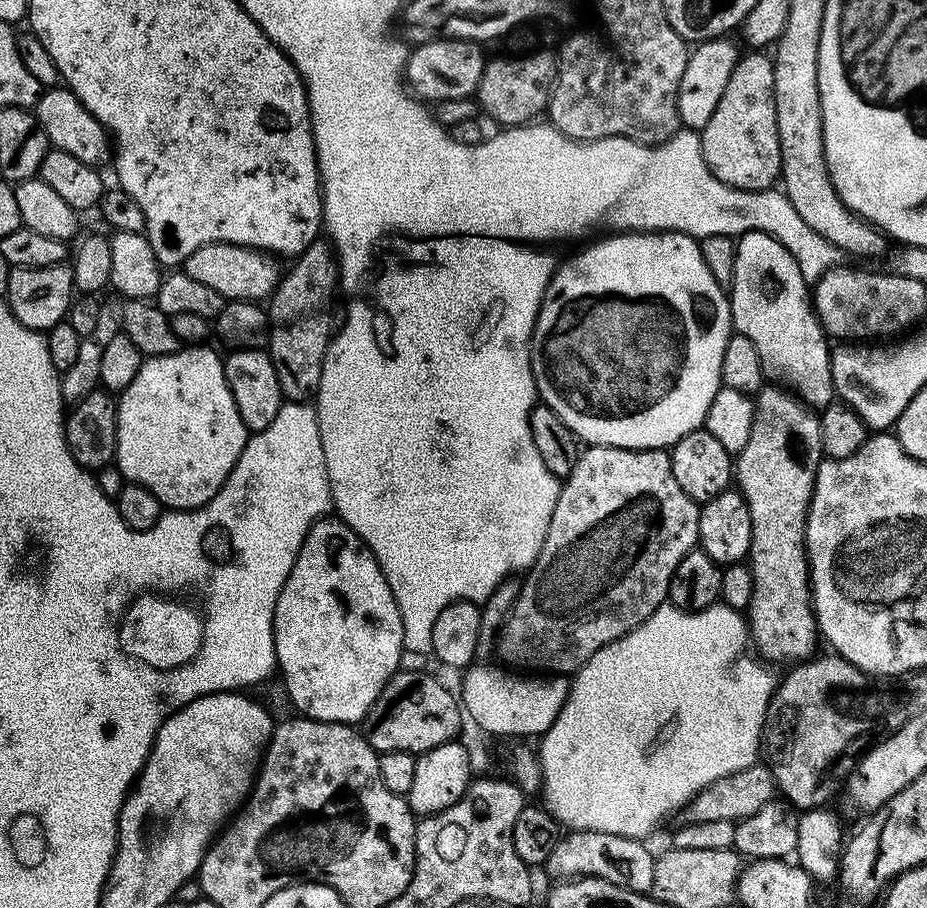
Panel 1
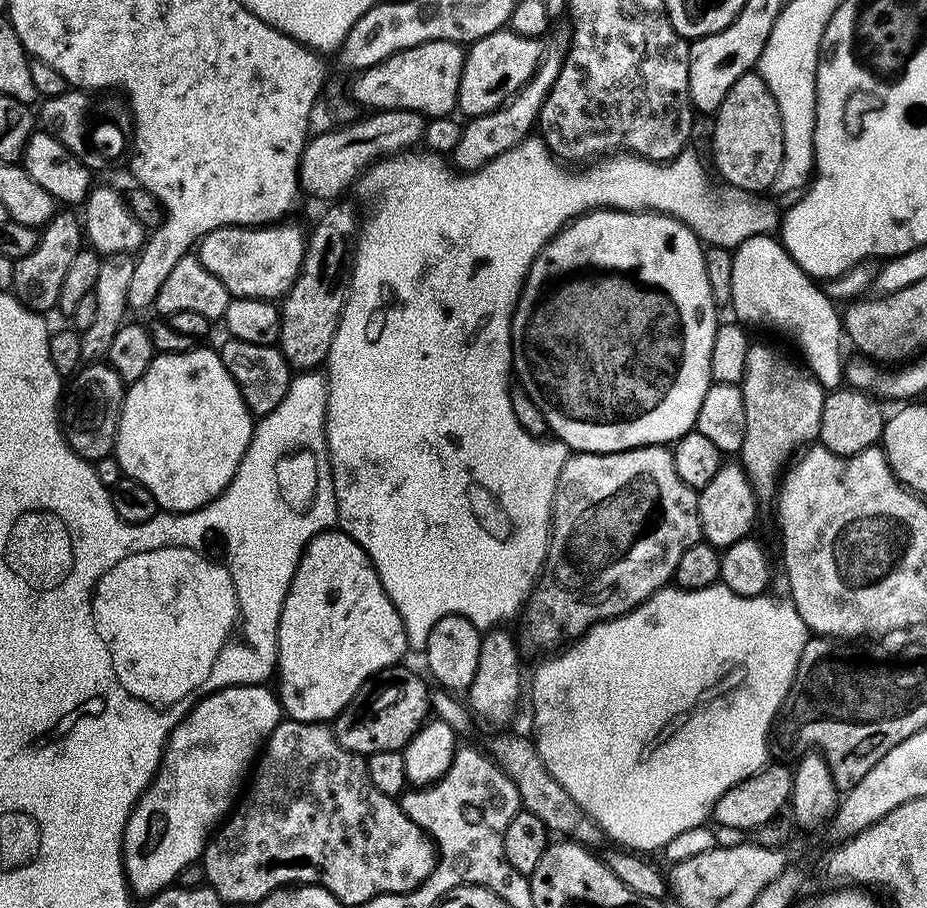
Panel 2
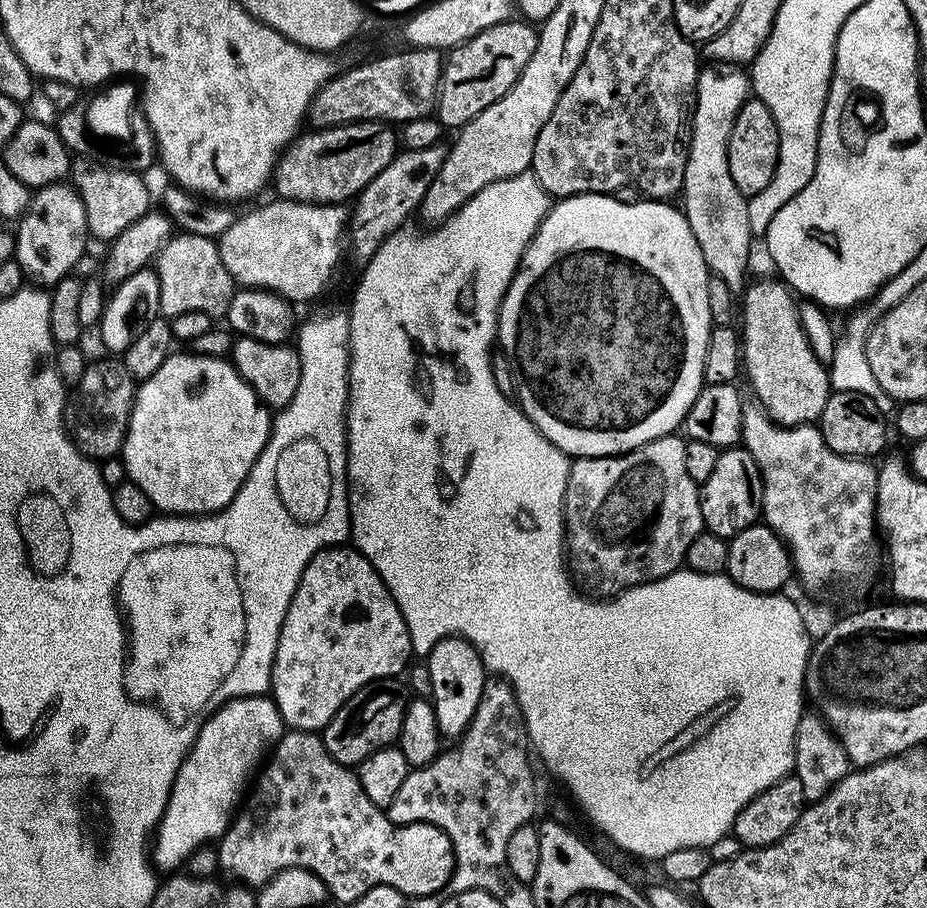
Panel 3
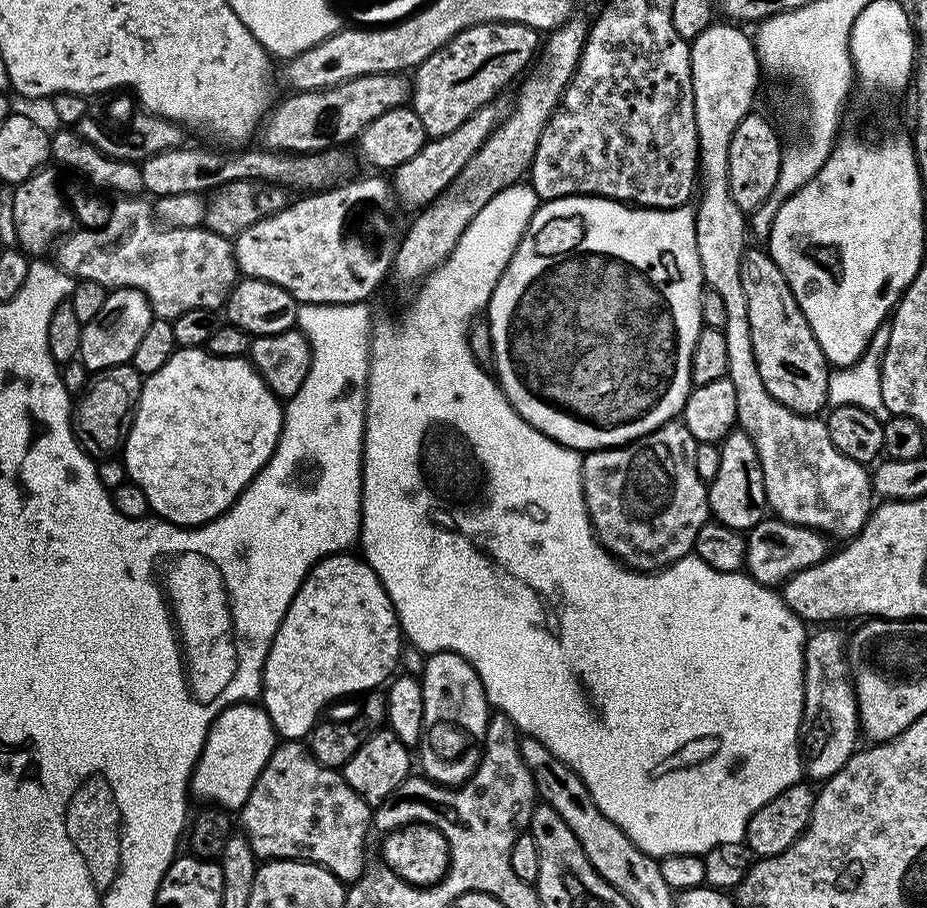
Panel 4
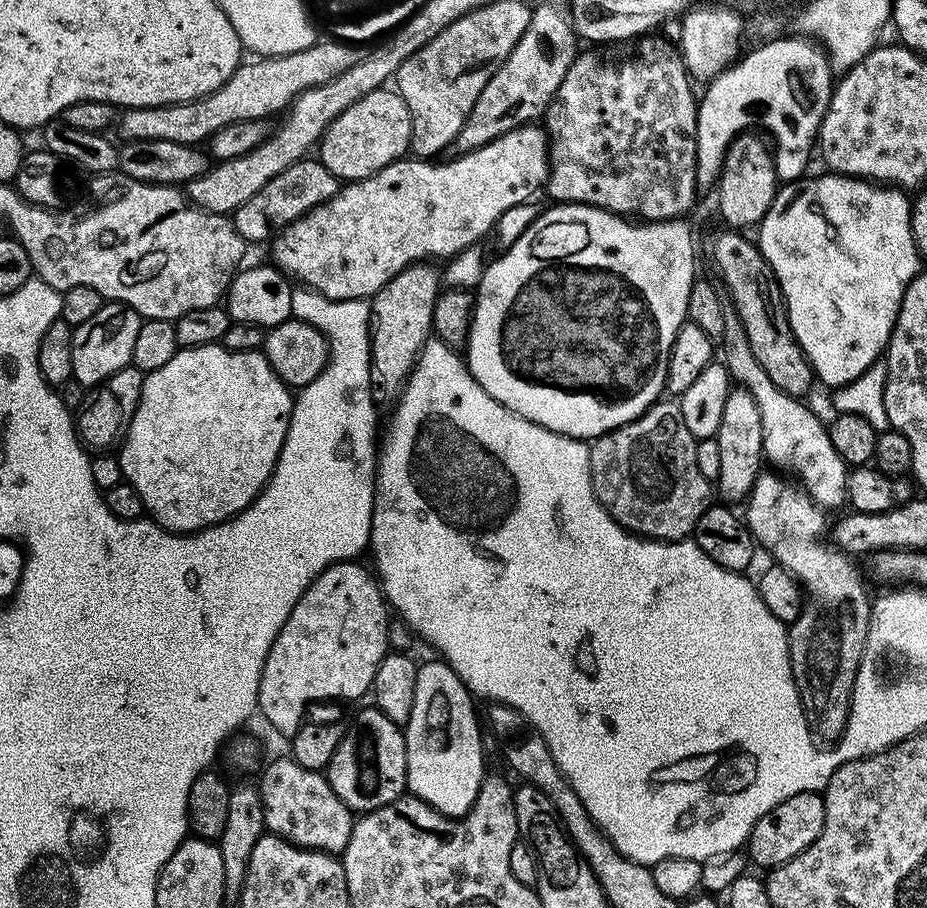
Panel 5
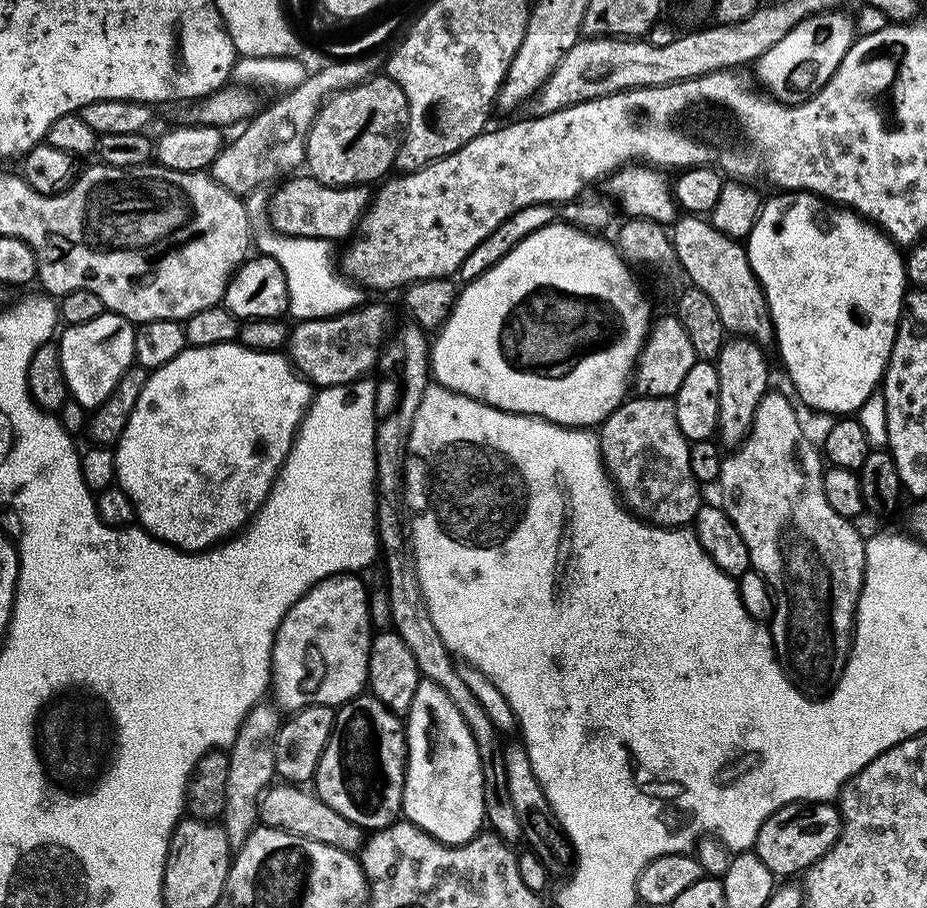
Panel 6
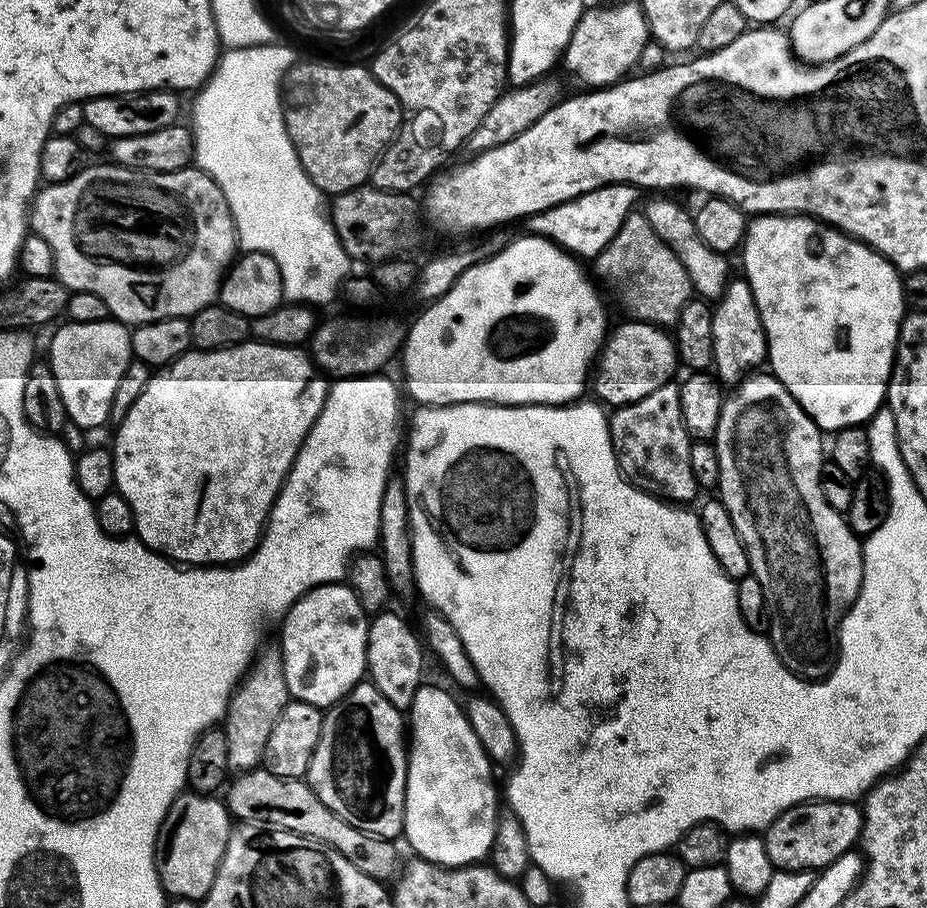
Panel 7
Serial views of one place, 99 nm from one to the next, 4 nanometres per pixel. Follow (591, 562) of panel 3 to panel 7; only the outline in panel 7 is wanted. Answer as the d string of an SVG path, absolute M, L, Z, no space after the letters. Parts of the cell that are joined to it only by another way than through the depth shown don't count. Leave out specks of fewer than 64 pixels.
M669 382L646 398L633 404L622 404L611 413L608 429L612 449L621 472L633 484L661 500L677 506L688 506L698 495L694 473L690 470L690 450L694 440L682 422L680 389Z

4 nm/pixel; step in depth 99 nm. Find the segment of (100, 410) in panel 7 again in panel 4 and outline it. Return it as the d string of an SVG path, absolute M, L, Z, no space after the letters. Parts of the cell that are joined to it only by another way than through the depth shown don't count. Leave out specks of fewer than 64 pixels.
M118 288L109 291L106 302L102 302L102 310L98 310L98 318L90 318L90 322L84 325L79 363L84 363L92 374L103 372L105 368L129 363L152 319L154 319L152 307L146 294L142 294L142 290Z

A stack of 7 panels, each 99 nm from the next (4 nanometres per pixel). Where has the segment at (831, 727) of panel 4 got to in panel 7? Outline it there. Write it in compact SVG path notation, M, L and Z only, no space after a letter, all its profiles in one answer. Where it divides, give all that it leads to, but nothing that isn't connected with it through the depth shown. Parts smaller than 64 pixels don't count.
M773 374L760 375L749 375L735 385L727 393L720 411L714 437L714 443L718 450L718 470L720 471L718 498L726 506L726 510L730 510L730 518L734 518L734 530L738 530L738 534L746 546L746 554L750 558L750 566L752 567L750 574L758 582L758 586L762 586L762 594L768 603L770 629L772 628L770 639L774 650L780 655L780 661L795 676L802 676L806 680L819 682L832 671L832 665L838 659L840 624L858 598L860 587L864 581L864 550L861 537L852 531L847 519L838 510L834 510L834 506L830 506L830 502L826 502L826 498L822 498L820 475L822 474L822 466L826 462L826 440L823 440L825 437L822 435L822 430L808 417L798 401L787 392L786 386L782 384L778 377Z

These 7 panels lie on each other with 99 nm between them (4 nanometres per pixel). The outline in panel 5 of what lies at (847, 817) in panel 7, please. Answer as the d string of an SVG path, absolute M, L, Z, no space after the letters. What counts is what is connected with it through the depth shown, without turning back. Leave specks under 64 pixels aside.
M803 792L786 798L786 802L778 802L766 814L754 822L748 835L746 855L753 865L756 864L763 870L771 870L790 862L802 850L806 850L822 834L822 826L826 818L824 798L820 792Z

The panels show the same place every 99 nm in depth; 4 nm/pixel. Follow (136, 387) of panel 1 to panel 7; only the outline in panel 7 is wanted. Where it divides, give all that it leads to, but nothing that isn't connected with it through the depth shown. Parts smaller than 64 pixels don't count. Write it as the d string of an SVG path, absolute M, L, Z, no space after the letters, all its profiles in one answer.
M259 342L235 344L233 348L223 348L217 352L189 350L171 364L149 375L142 394L138 394L134 406L130 406L128 413L119 421L116 444L111 445L116 475L115 491L126 498L126 502L130 502L130 510L134 510L135 535L147 548L159 552L161 556L167 556L181 566L227 566L239 564L246 559L264 535L272 503L276 501L280 487L296 461L298 450L308 437L308 431L314 426L318 414L322 414L329 387L329 377L313 364L307 351Z

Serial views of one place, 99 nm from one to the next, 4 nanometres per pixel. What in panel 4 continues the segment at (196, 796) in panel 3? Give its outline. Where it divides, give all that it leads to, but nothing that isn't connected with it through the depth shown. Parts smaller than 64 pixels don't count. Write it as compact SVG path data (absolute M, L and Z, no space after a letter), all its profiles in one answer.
M259 703L229 704L212 724L208 740L200 751L195 768L192 769L191 795L195 799L197 796L204 800L200 802L207 802L225 810L243 808L246 798L250 798L250 790L254 790L258 774L262 774L277 743L276 729L272 727L267 712Z

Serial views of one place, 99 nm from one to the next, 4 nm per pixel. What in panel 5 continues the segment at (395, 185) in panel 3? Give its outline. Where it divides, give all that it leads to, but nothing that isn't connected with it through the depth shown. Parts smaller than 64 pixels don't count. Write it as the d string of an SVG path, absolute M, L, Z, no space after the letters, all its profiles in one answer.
M540 4L532 8L530 26L526 34L514 46L514 50L498 66L496 73L486 82L482 94L478 94L478 102L474 102L474 110L470 110L468 121L458 130L454 145L457 153L473 152L486 146L506 134L511 128L531 125L545 115L558 86L562 86L562 78L570 70L570 66L578 55L578 37L572 26L569 13L560 4Z

